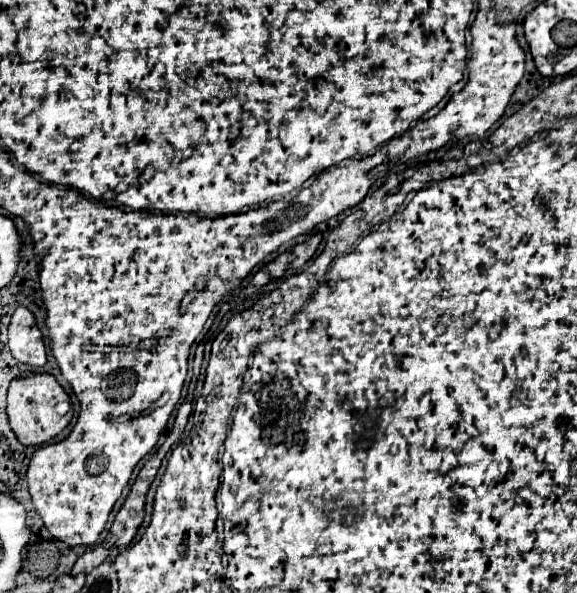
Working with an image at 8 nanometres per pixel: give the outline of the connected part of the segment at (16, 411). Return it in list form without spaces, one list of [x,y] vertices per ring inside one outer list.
[[[25,372],[23,376],[11,380],[9,396],[7,396],[7,414],[9,414],[11,430],[15,432],[17,440],[25,446],[39,446],[39,444],[49,442],[57,434],[61,434],[73,414],[69,412],[65,416],[59,416],[55,412],[55,404],[67,402],[67,400],[69,400],[67,392],[61,388],[61,384],[55,380],[55,376],[51,376],[47,372],[43,372],[43,374]]]

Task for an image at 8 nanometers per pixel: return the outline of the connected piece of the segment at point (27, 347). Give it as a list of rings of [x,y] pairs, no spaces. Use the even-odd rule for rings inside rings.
[[[19,306],[9,324],[9,350],[11,354],[29,366],[45,366],[47,352],[41,330],[29,308]]]

